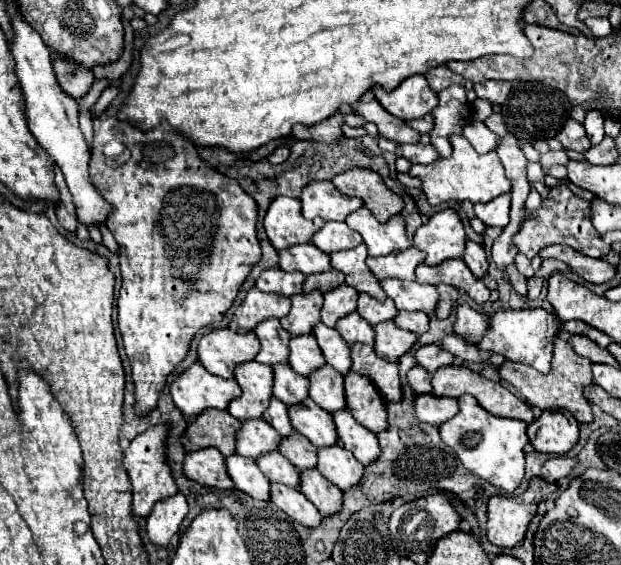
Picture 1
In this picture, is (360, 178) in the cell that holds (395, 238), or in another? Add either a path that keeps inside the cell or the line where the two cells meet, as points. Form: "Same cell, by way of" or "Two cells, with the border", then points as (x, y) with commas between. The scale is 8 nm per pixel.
Two cells, with the border (364, 205), (373, 213), (373, 216), (375, 216), (375, 218), (382, 223), (387, 222), (389, 218), (395, 217), (397, 214), (401, 213)

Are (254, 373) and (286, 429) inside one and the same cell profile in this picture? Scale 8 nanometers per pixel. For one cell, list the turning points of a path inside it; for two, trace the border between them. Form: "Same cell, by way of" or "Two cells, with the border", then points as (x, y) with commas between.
Two cells, with the border (262, 419), (265, 410), (269, 408), (271, 400), (274, 397)

